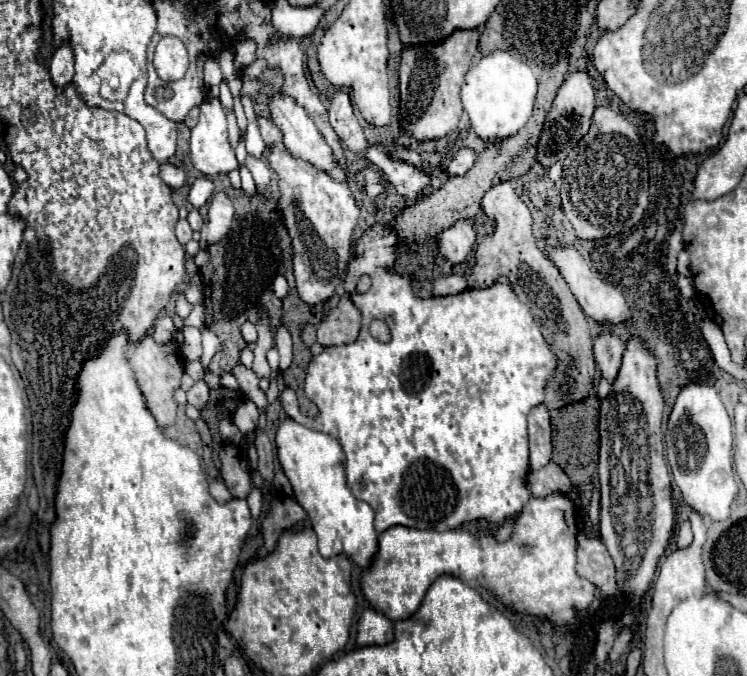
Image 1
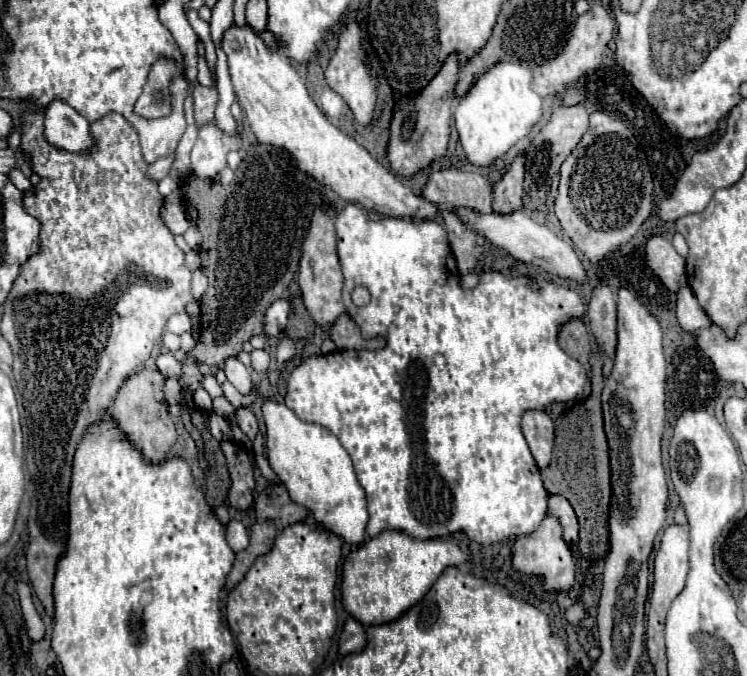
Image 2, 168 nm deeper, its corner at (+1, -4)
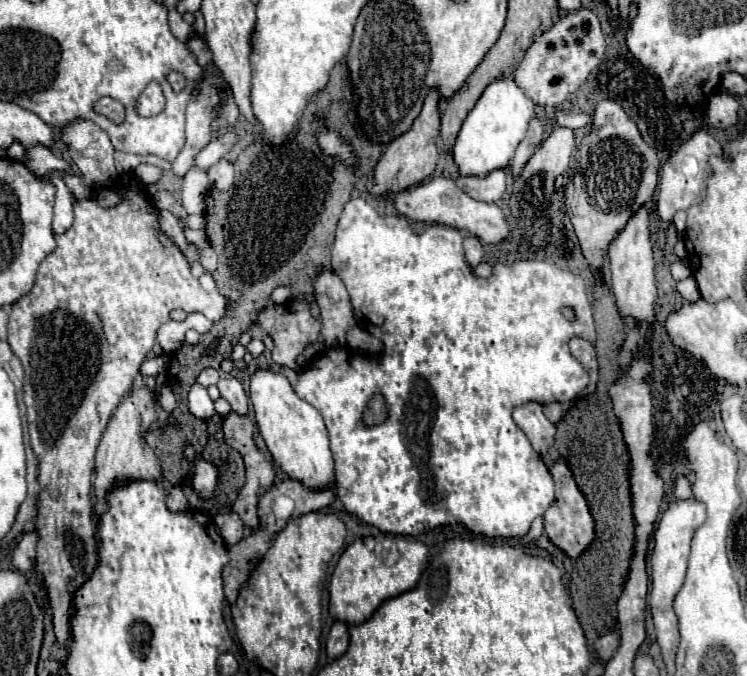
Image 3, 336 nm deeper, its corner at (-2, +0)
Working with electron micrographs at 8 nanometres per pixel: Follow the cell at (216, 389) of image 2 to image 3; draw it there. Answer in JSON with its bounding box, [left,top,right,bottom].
[216,376,248,416]

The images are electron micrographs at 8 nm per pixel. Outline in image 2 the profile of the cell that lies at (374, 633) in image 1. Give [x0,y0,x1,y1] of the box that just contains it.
[337,618,367,656]

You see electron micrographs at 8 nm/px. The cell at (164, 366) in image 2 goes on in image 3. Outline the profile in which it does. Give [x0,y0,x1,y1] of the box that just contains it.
[140,354,169,376]

